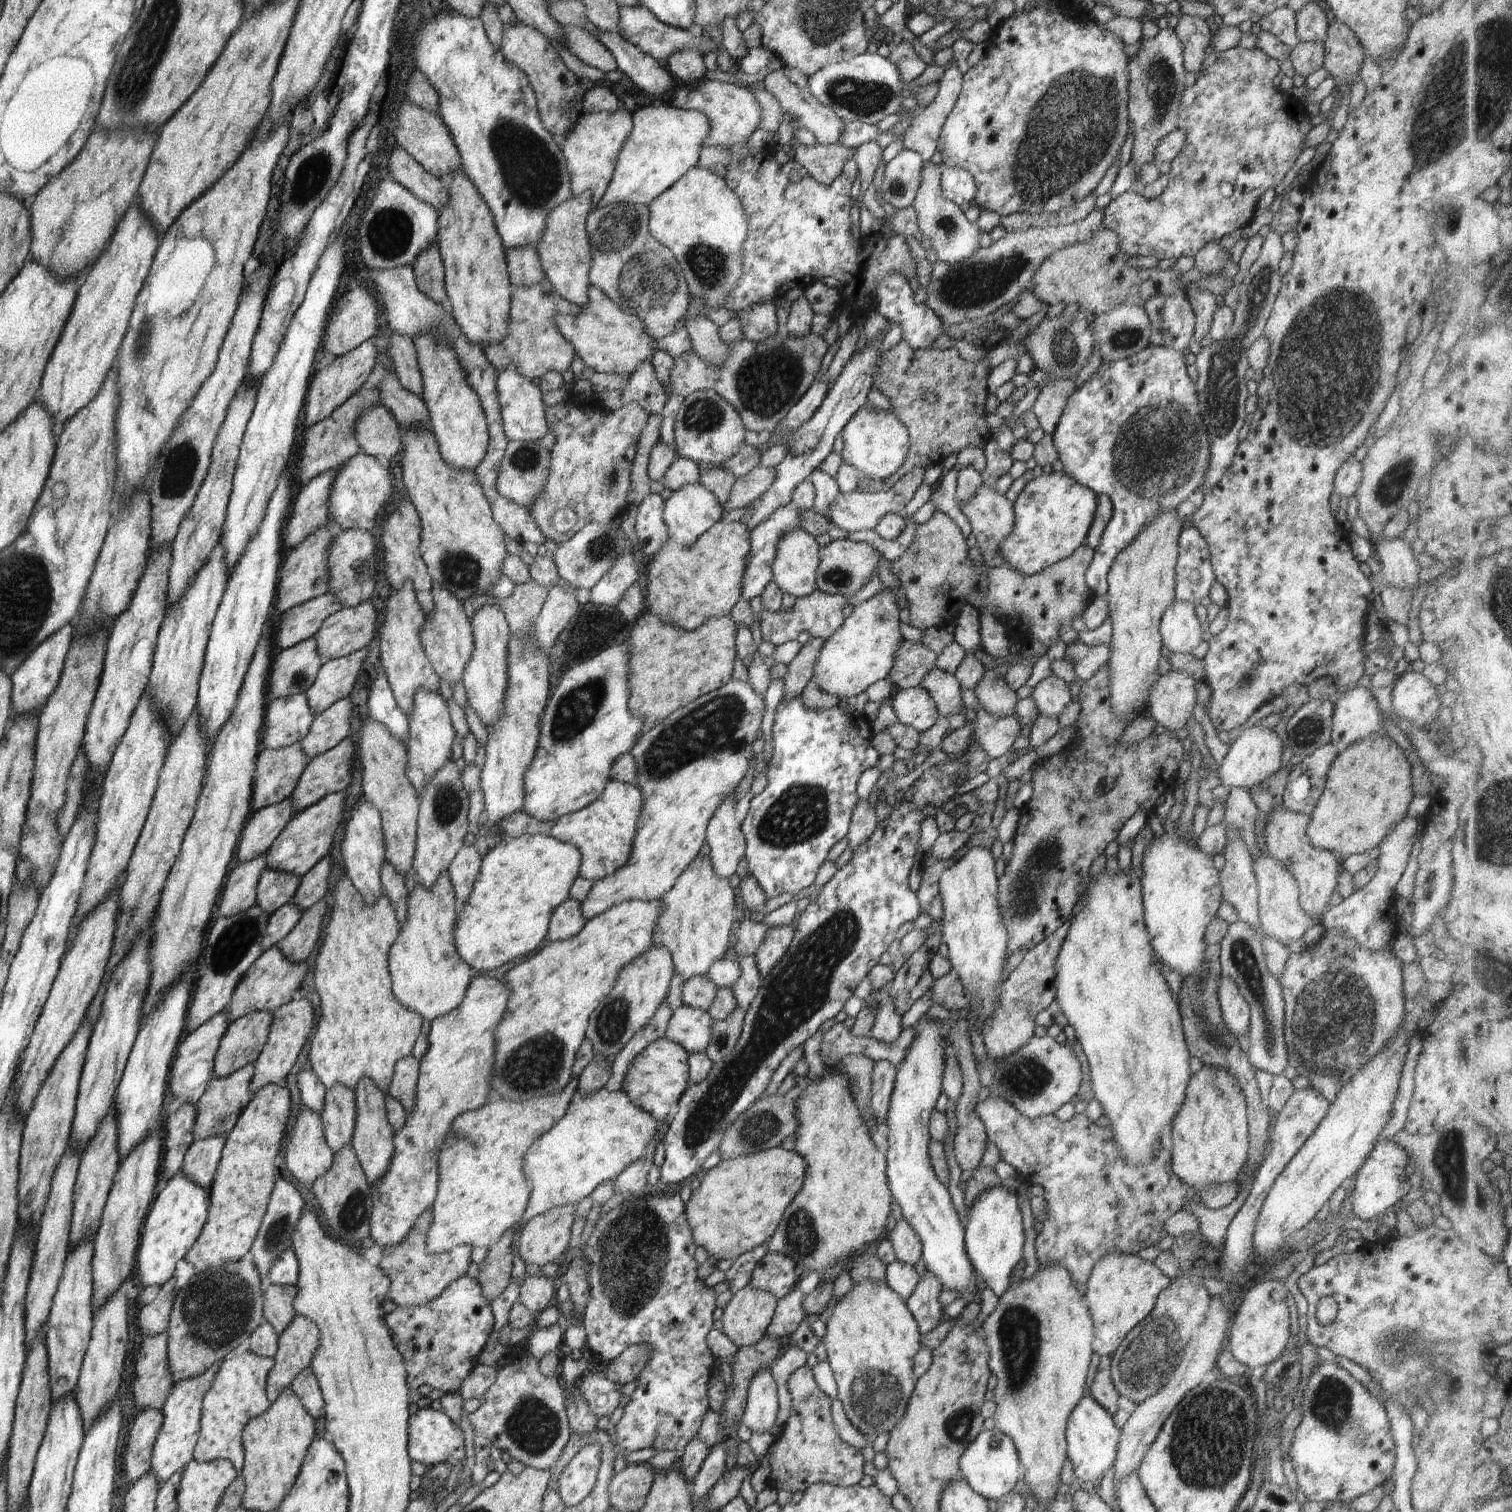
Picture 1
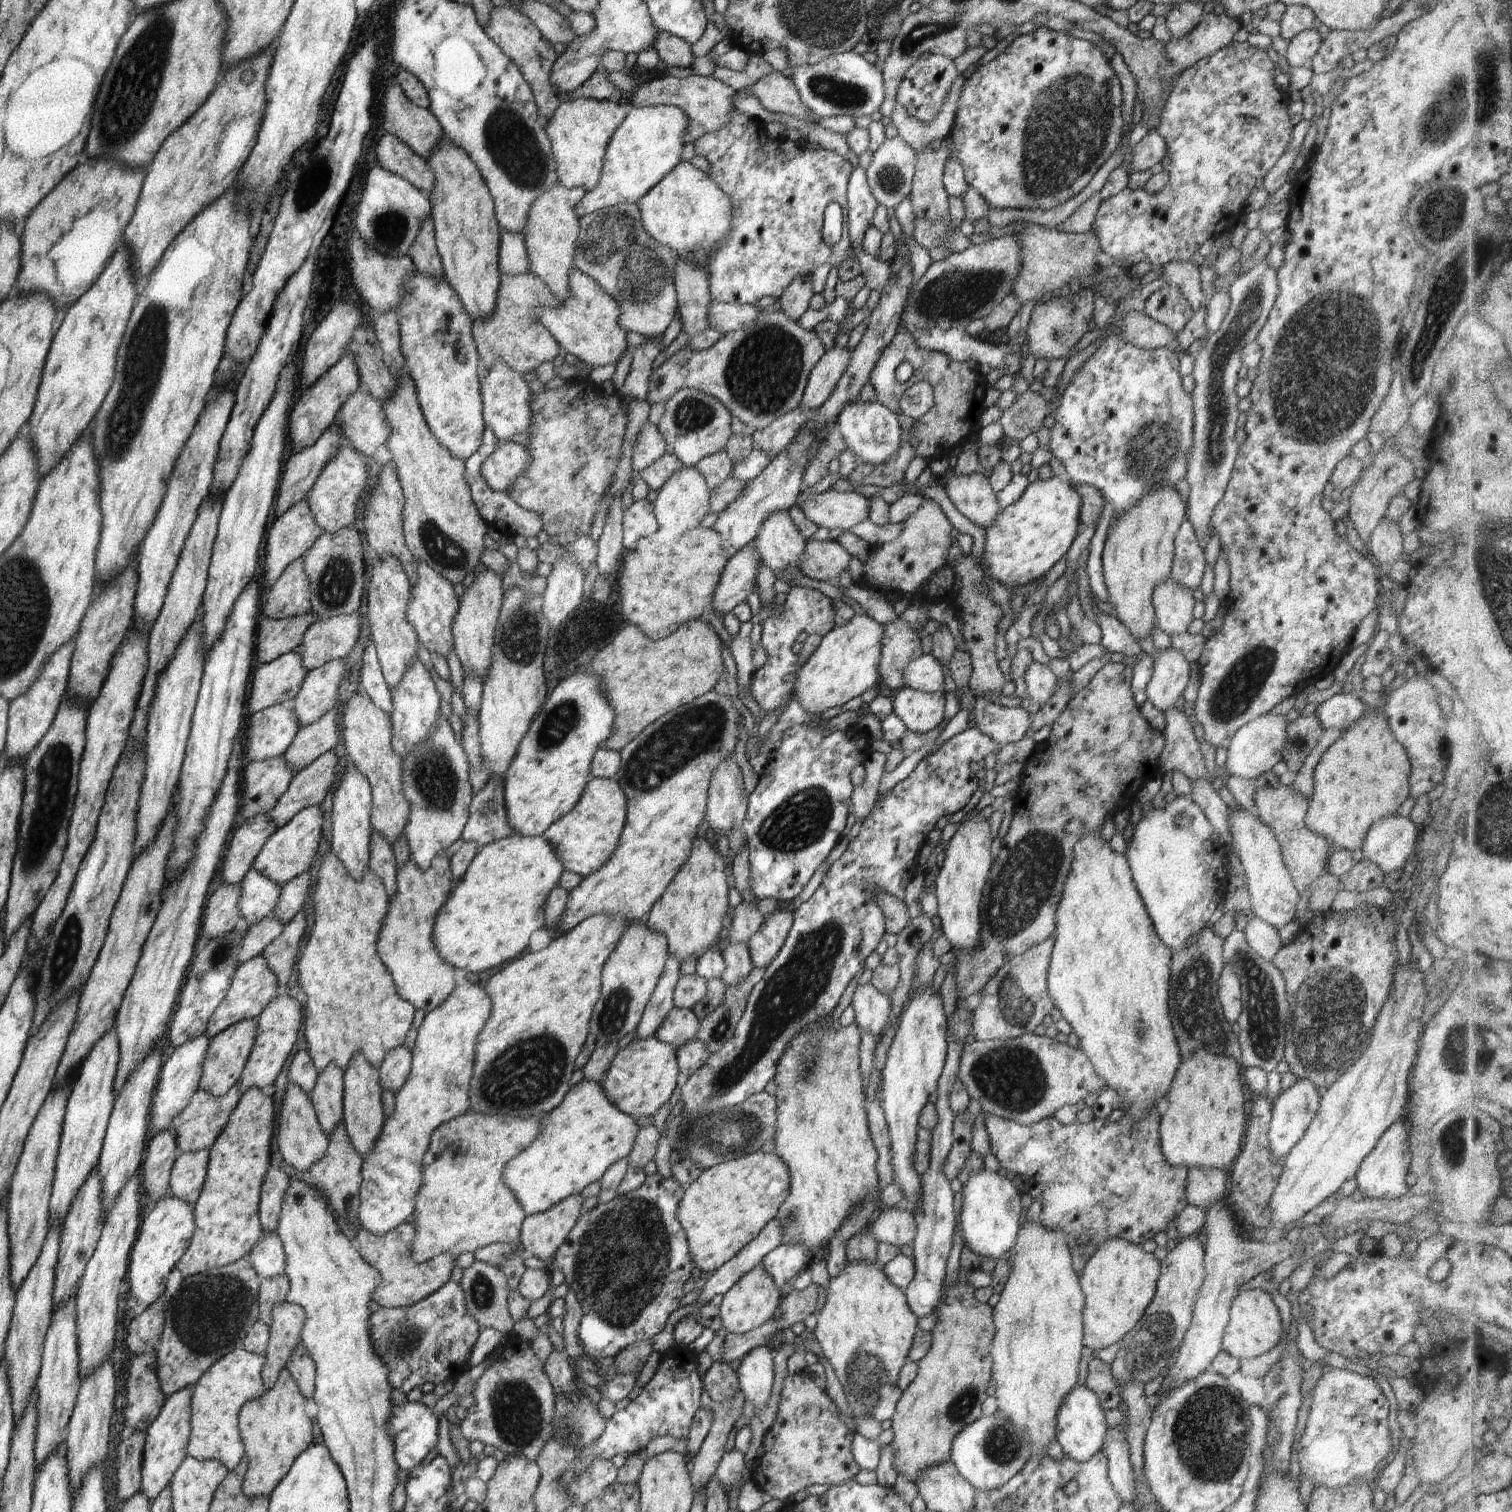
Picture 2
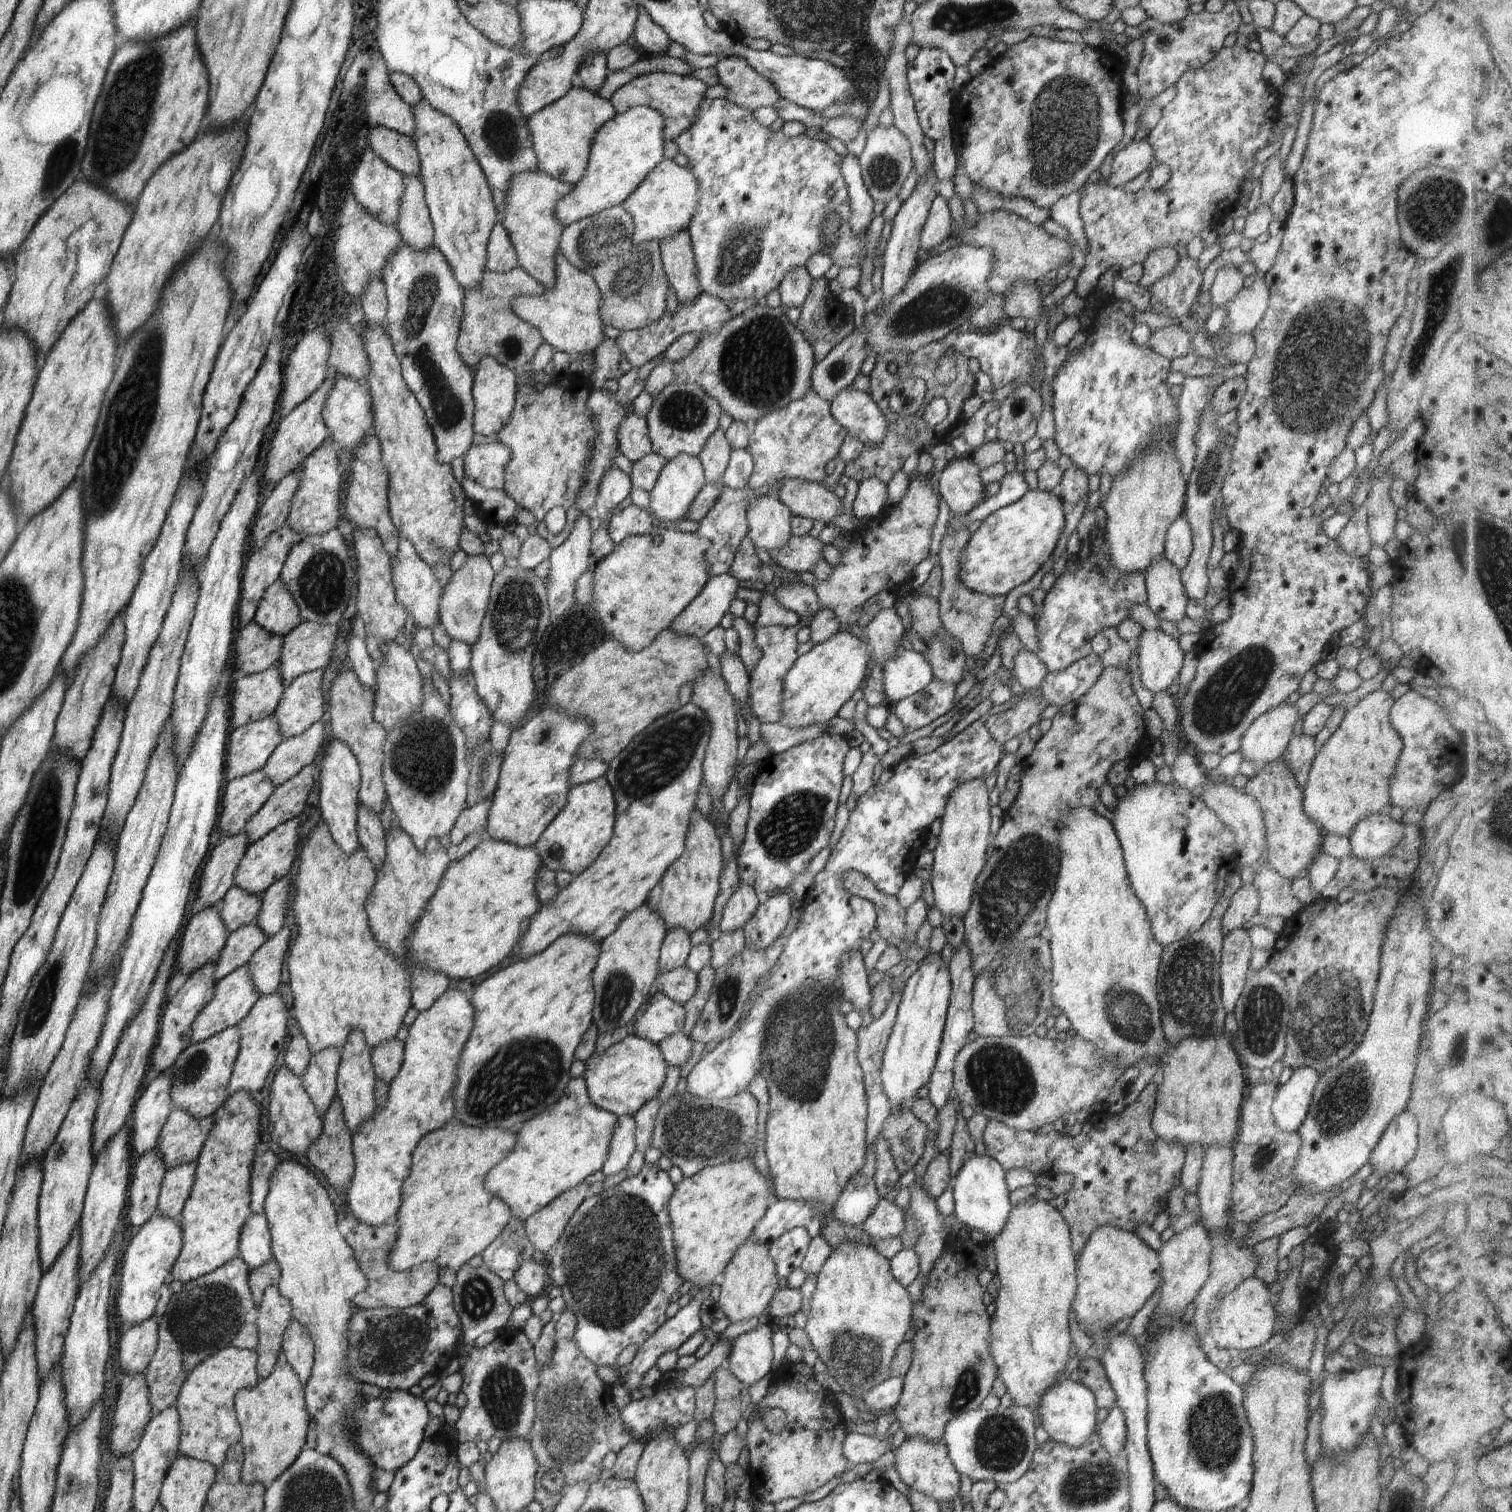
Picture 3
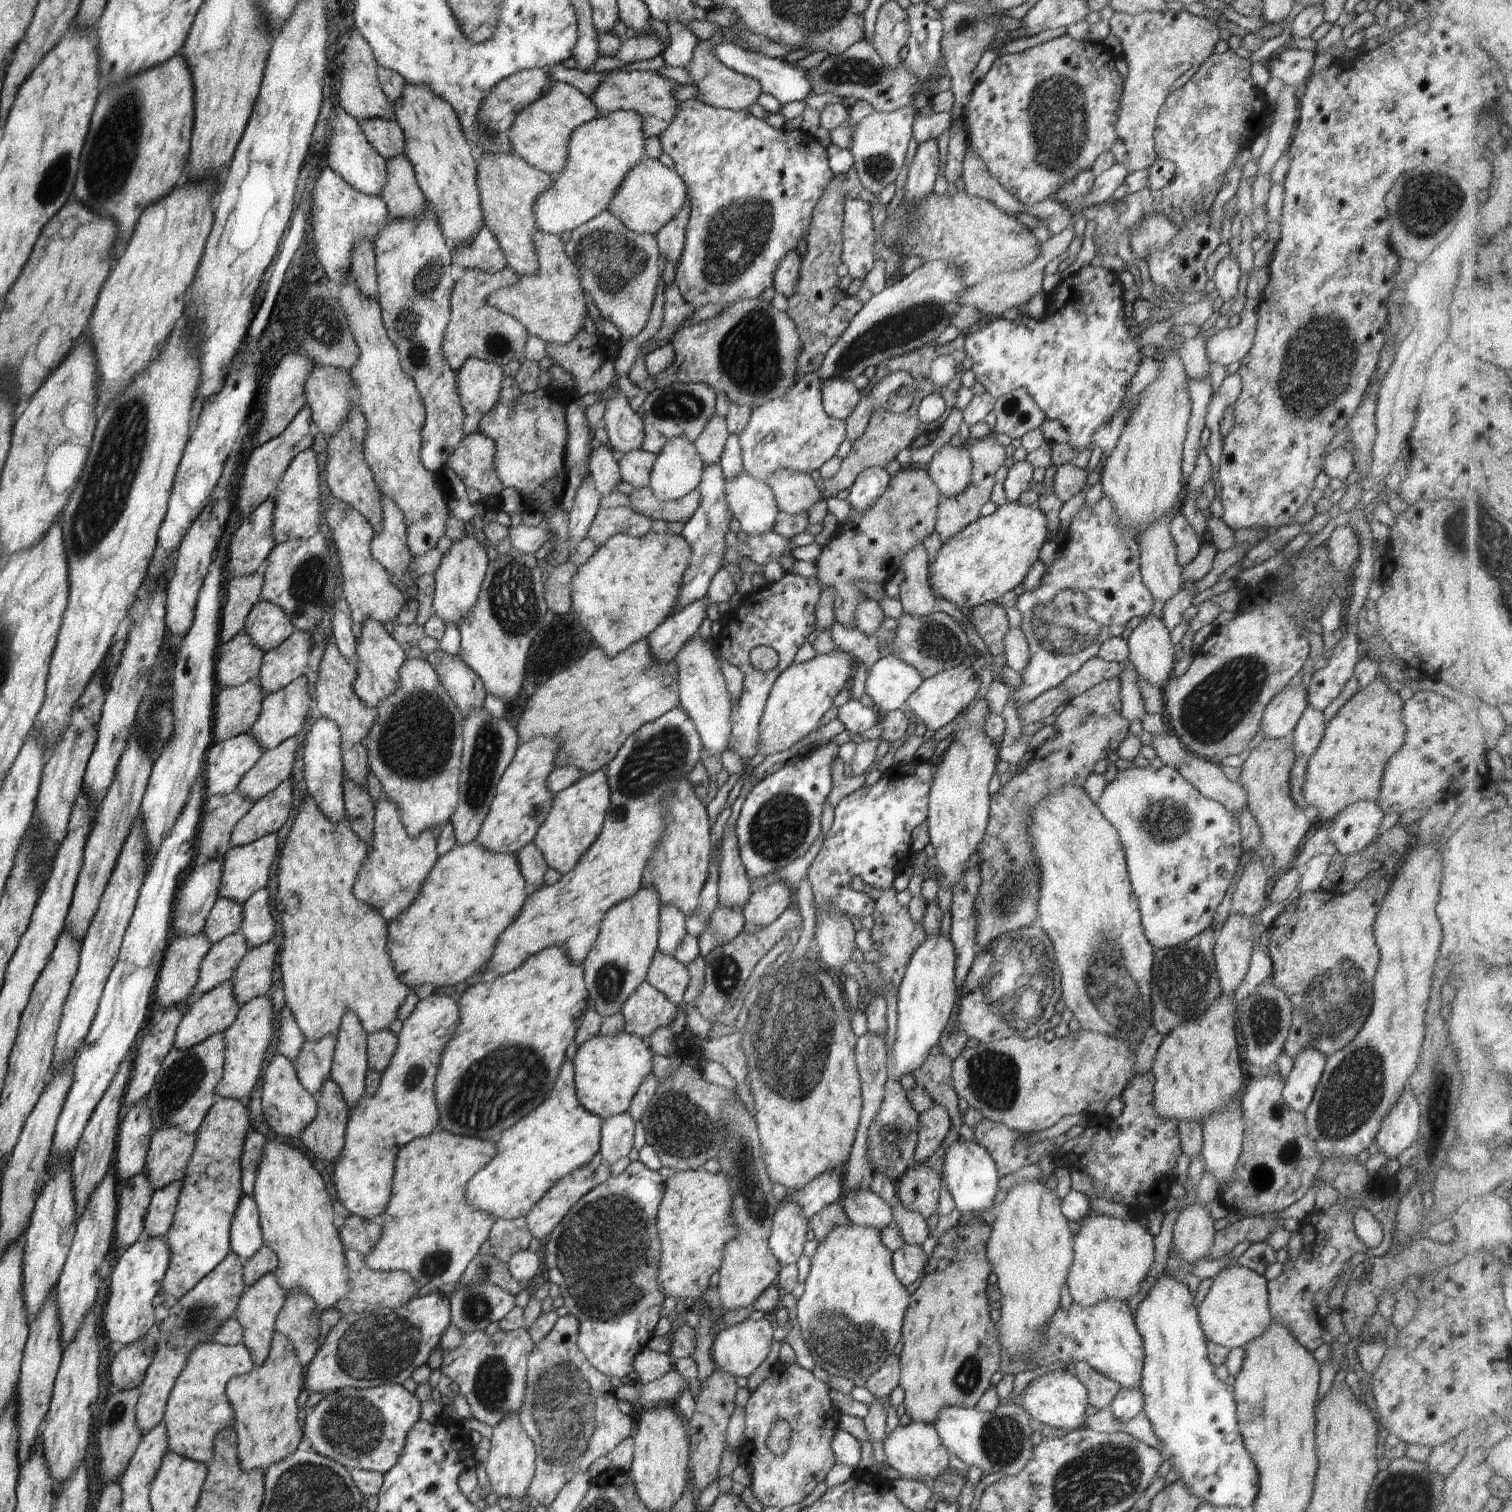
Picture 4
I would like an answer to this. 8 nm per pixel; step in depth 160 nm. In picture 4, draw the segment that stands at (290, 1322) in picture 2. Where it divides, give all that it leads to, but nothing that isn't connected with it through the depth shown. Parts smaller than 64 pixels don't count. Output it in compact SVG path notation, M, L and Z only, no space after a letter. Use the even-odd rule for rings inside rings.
M274 1273L264 1274L252 1286L247 1286L240 1295L236 1310L231 1314L238 1321L243 1332L243 1345L248 1349L254 1366L264 1364L268 1356L275 1320L285 1301L285 1290Z

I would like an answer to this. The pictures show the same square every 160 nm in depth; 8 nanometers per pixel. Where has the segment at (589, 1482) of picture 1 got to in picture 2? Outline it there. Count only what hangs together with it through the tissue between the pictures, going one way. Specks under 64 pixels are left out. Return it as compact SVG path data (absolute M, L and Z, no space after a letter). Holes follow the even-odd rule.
M652 1173L645 1176L644 1183L633 1191L626 1194L616 1195L607 1203L599 1203L592 1210L582 1213L580 1218L576 1221L571 1233L568 1234L562 1246L558 1248L556 1254L551 1260L550 1268L560 1268L560 1272L564 1274L564 1283L572 1288L583 1312L582 1318L578 1325L578 1338L581 1342L584 1354L590 1356L592 1360L598 1362L599 1358L608 1358L608 1356L615 1357L628 1345L636 1341L648 1341L659 1332L664 1330L668 1317L674 1310L679 1308L679 1302L687 1293L688 1284L691 1280L690 1271L693 1268L693 1262L689 1253L689 1246L687 1243L685 1230L682 1228L680 1221L676 1218L676 1209L680 1199L683 1197L684 1190L678 1181L674 1178L665 1178L660 1173ZM674 1344L670 1350L661 1354L661 1359L655 1373L642 1392L620 1411L616 1411L607 1421L602 1436L573 1461L573 1471L577 1475L584 1467L587 1467L596 1457L611 1459L615 1454L628 1456L634 1453L641 1454L644 1458L651 1457L666 1451L676 1451L687 1454L687 1436L691 1427L695 1412L701 1407L700 1395L703 1392L703 1380L698 1376L696 1369L698 1355L686 1347Z

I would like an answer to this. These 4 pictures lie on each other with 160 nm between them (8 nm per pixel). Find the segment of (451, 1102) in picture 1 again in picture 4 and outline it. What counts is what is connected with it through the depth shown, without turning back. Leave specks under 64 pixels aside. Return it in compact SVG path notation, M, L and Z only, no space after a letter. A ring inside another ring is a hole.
M432 993L427 997L420 998L413 1012L403 1021L402 1029L397 1034L397 1047L387 1068L380 1073L379 1089L372 1096L364 1094L349 1109L345 1143L340 1156L334 1162L332 1180L337 1198L351 1215L371 1219L384 1212L390 1198L393 1174L395 1173L395 1158L400 1147L415 1138L428 1136L439 1124L434 1082L436 1082L436 1073L444 1045L453 1037L459 1020L457 1002L451 997Z

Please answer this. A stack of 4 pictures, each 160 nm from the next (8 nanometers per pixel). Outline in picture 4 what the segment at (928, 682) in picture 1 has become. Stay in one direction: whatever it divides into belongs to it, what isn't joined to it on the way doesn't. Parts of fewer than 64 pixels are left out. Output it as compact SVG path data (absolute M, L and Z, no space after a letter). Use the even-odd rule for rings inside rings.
M892 654L878 659L871 666L864 683L865 694L873 700L876 710L883 714L902 709L922 681L913 666Z

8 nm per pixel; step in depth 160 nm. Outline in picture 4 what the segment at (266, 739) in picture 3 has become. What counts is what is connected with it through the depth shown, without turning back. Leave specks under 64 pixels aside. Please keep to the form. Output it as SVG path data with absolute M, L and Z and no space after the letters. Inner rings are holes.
M248 733L214 742L206 751L202 771L207 796L236 791L240 779L259 761L262 753L256 739Z

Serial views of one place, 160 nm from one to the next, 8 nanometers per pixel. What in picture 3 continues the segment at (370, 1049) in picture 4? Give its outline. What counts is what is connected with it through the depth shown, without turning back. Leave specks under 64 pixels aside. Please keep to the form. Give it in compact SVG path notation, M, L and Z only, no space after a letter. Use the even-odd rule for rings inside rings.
M393 1039L380 1042L371 1049L371 1061L378 1079L390 1084L400 1070L404 1056L404 1041Z

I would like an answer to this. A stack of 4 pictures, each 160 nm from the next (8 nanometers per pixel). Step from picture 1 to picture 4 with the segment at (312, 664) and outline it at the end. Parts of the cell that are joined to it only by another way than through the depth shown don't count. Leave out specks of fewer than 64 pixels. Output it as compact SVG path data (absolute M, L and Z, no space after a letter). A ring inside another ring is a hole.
M258 681L217 691L212 738L219 743L247 733L258 718L264 696Z

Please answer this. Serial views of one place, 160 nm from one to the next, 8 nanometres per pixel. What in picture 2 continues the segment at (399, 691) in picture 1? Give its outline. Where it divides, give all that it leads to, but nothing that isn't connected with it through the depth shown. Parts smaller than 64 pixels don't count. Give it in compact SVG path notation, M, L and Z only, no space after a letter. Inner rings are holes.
M392 555L382 557L374 562L369 579L370 584L368 584L368 593L366 594L369 633L377 652L381 671L387 685L392 690L399 685L407 666L414 659L418 659L416 650L419 638L406 616L407 604L411 599L411 584L400 561Z

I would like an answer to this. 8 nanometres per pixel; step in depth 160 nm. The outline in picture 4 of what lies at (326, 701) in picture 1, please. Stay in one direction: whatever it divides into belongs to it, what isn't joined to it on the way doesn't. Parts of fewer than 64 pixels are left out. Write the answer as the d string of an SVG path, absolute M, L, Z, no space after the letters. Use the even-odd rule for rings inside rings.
M300 676L282 690L264 696L258 718L247 733L256 739L264 752L276 748L281 742L303 731L304 724L308 724L315 713L314 696L308 694L306 677Z

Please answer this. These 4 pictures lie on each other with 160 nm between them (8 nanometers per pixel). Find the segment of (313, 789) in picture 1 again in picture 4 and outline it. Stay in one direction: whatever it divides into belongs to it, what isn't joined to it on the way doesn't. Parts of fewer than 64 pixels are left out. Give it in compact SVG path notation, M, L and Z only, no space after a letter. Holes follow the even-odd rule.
M286 779L250 807L230 834L231 847L246 846L264 835L277 833L284 826L292 807L292 782Z

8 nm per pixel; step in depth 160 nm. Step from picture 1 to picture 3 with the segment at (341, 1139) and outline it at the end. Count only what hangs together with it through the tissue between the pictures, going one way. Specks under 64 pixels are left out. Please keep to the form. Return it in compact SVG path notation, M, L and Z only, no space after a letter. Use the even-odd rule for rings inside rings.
M337 1048L322 1049L311 1054L308 1066L300 1076L302 1086L321 1118L337 1096L336 1079L340 1059L341 1053Z

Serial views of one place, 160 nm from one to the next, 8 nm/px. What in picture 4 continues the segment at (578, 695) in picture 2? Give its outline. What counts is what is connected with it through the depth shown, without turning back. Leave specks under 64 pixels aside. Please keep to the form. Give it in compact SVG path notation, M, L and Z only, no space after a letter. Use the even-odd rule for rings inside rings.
M534 737L519 744L512 762L500 777L488 816L474 840L478 845L493 853L514 855L525 844L533 842L553 803L554 795L548 790L545 780L555 768L553 762L558 749L559 742L548 737Z

